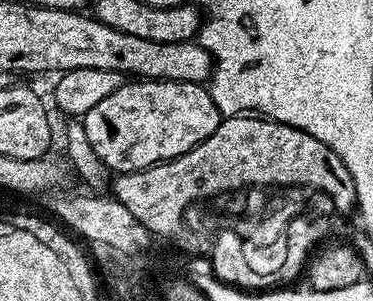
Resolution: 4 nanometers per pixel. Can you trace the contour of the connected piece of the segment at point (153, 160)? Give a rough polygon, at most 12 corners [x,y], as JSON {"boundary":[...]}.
{"boundary":[[124,82],[81,117],[115,174],[184,156],[220,119],[203,84]]}

